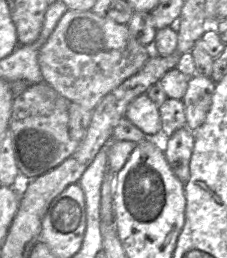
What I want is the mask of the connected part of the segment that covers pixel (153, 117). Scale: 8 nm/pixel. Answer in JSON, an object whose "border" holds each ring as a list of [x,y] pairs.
{"border":[[[146,93],[139,95],[129,104],[125,118],[146,135],[152,138],[162,138],[158,107]]]}

